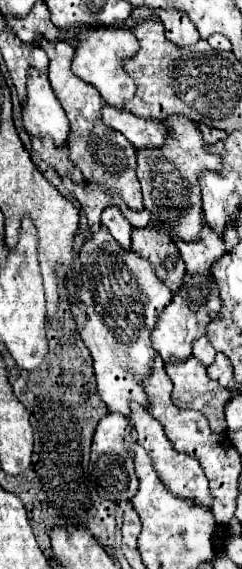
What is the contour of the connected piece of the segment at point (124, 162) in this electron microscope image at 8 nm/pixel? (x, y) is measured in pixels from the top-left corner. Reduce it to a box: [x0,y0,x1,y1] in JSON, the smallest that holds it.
[36,36,142,210]

